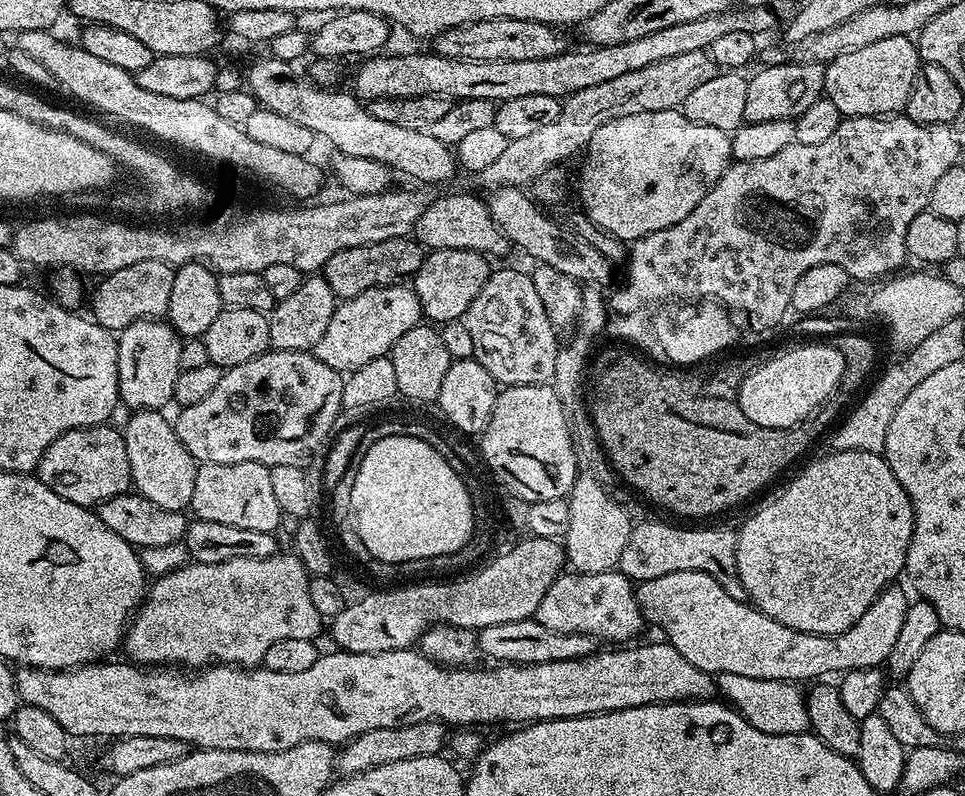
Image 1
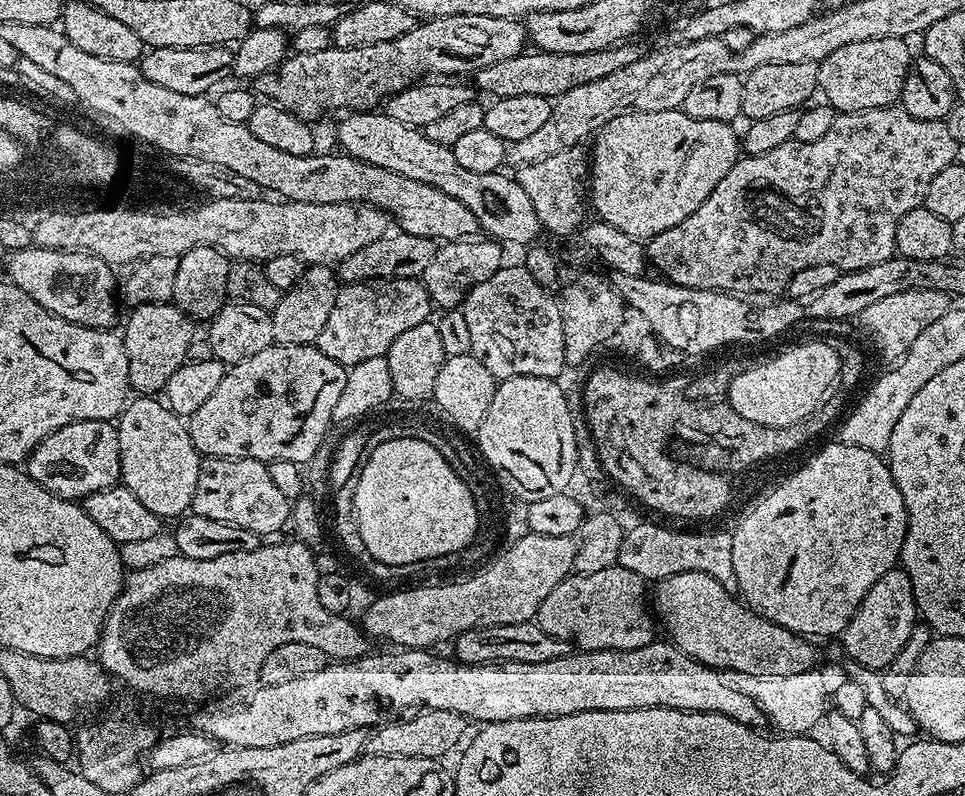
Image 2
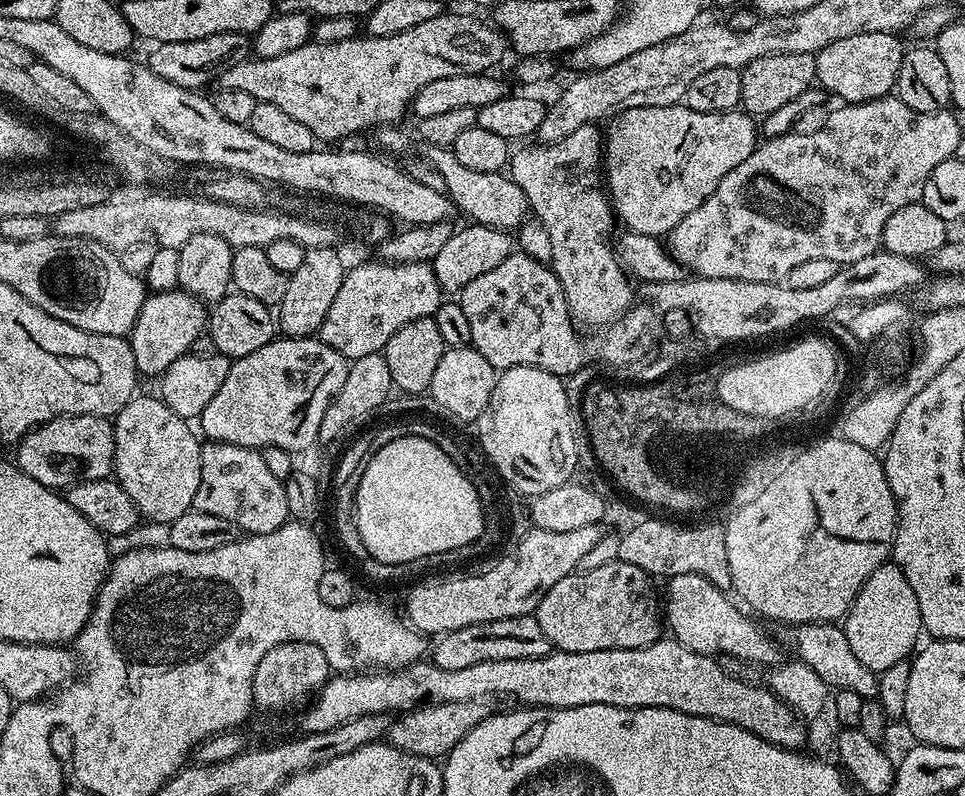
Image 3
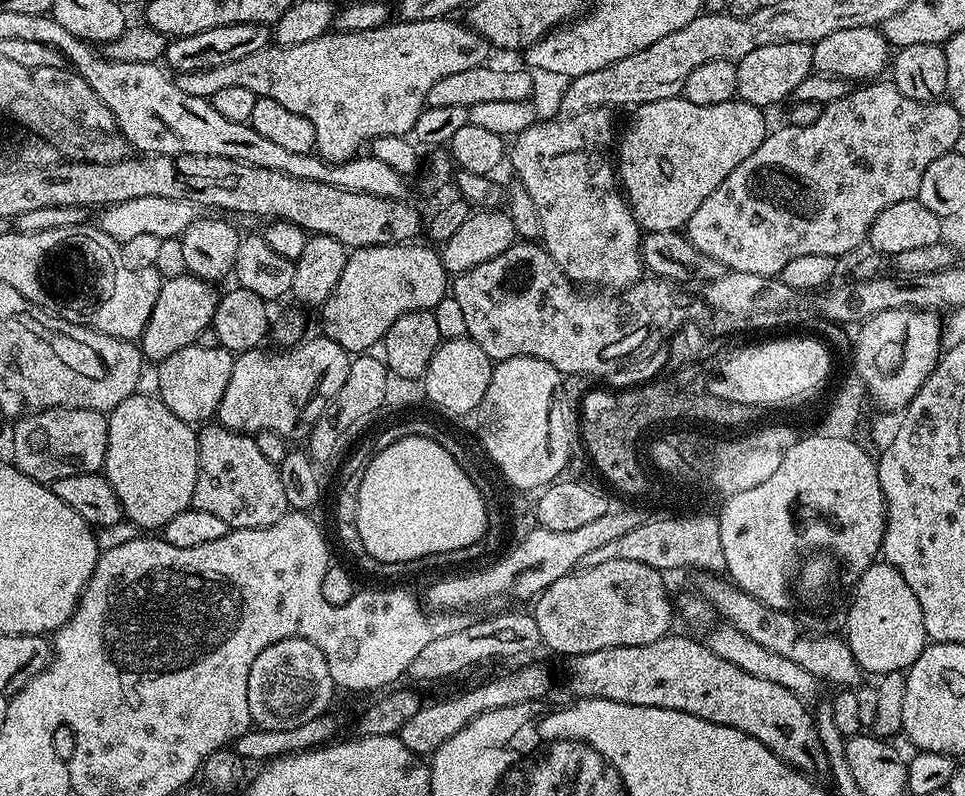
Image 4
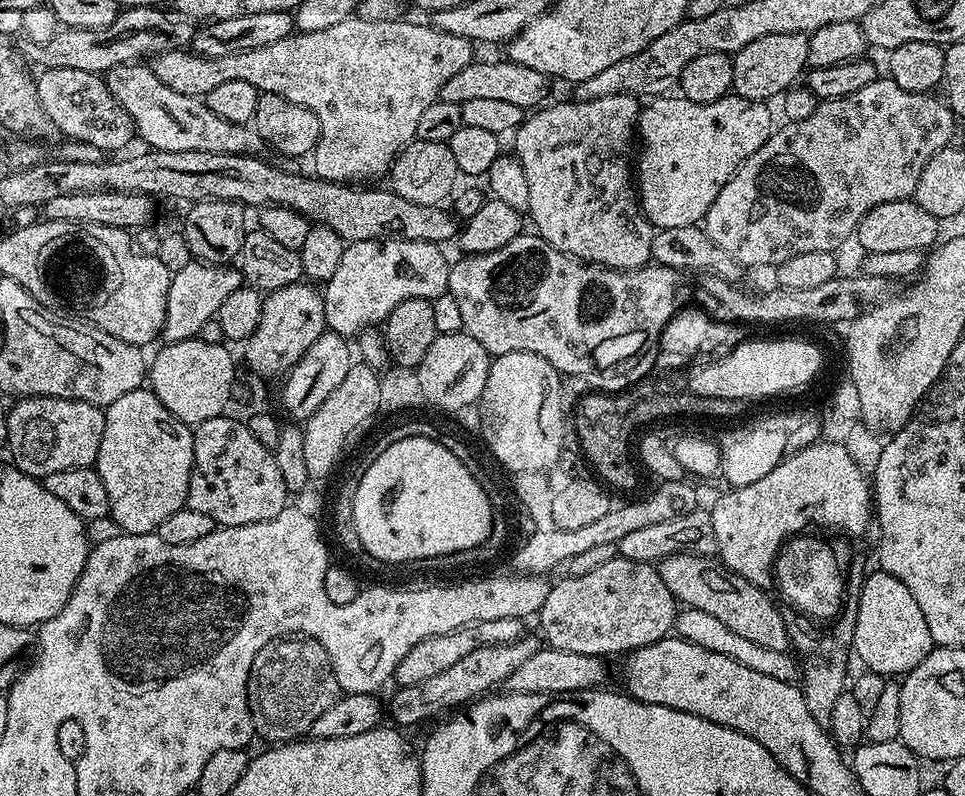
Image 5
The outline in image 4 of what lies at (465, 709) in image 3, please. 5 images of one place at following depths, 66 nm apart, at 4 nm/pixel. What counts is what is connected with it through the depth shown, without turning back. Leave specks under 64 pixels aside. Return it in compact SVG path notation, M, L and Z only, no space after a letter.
M520 668L517 672L510 672L506 676L496 676L485 684L476 684L465 692L456 692L445 700L436 700L433 704L425 703L418 714L410 718L410 722L401 726L398 735L410 751L415 752L417 757L424 758L436 752L438 746L446 742L446 738L454 738L454 734L458 734L458 730L474 722L474 718L490 710L502 710L502 706L518 706L531 700L544 700L551 688L552 680L542 669Z

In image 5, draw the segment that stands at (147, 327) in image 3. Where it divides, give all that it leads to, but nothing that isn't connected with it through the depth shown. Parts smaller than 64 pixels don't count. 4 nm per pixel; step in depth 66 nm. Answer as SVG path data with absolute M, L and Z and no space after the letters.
M192 259L182 270L172 273L170 290L166 294L166 314L164 315L163 339L169 344L199 337L202 326L210 322L216 312L242 287L239 267L223 264L205 264L203 260Z

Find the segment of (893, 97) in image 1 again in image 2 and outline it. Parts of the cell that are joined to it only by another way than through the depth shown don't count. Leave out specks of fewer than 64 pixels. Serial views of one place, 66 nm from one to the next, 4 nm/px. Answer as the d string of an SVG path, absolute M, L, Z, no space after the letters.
M887 36L886 38L870 38L866 42L850 42L848 46L841 46L838 50L834 50L834 54L830 54L818 64L820 70L818 88L822 96L824 92L823 99L831 104L837 113L893 107L899 101L902 86L906 82L906 74L914 59L914 53L908 49L908 44L907 39Z

